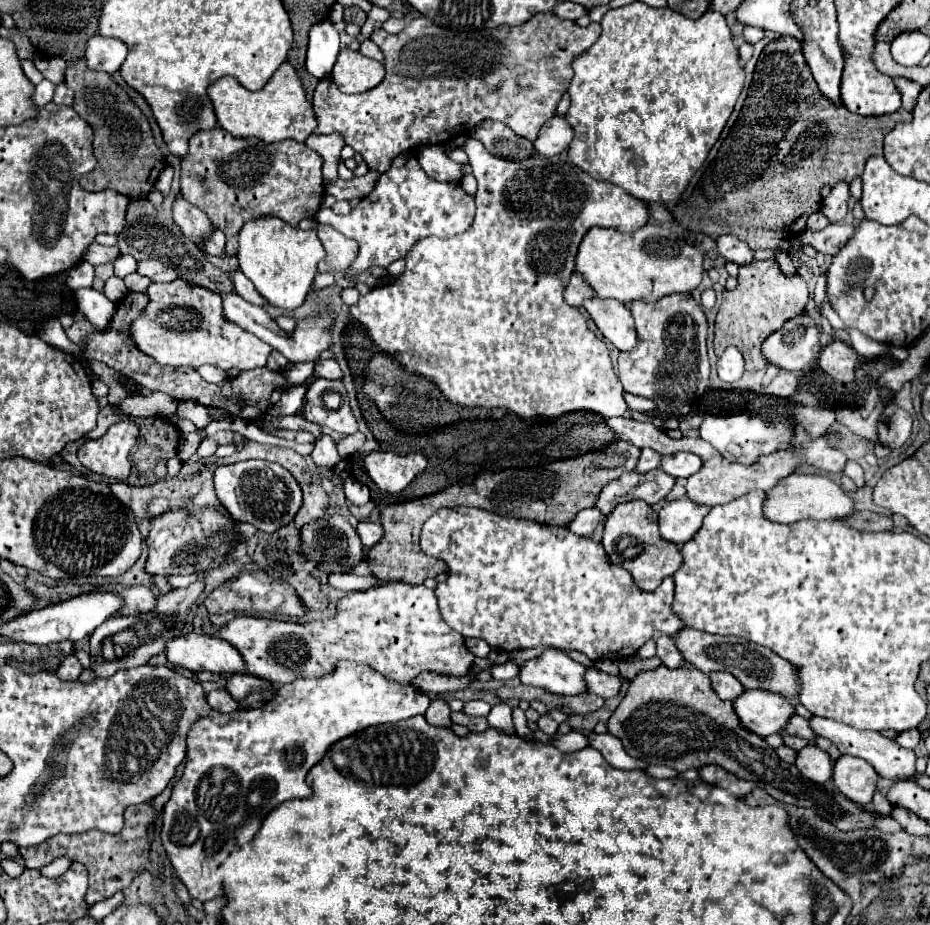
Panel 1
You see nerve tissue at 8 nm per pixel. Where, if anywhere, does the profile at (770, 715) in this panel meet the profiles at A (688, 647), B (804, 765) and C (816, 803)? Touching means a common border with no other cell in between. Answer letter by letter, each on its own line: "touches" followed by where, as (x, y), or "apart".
A: touches (771, 692)
B: apart
C: touches (741, 723)

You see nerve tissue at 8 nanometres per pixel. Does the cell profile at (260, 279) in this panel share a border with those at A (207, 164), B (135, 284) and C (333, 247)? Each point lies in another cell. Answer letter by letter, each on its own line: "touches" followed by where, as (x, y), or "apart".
A: touches (259, 217)
B: apart
C: touches (322, 245)

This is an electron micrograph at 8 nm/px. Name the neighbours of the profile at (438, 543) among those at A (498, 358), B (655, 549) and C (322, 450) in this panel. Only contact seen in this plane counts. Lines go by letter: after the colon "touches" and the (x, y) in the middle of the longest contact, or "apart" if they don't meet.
A: apart
B: touches (629, 572)
C: apart

